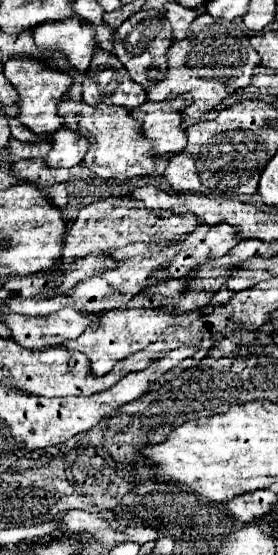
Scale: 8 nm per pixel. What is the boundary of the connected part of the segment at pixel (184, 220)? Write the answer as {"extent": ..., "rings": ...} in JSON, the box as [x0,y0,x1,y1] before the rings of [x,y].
{"extent":[61,196,199,270],"rings":[[[107,196],[101,200],[91,202],[89,206],[79,210],[77,220],[69,226],[67,234],[65,234],[65,246],[63,246],[63,260],[65,264],[61,266],[61,270],[65,270],[65,266],[69,262],[73,262],[75,258],[83,258],[87,254],[91,254],[93,250],[109,250],[109,248],[121,248],[125,244],[131,242],[153,242],[153,240],[161,240],[161,242],[175,242],[175,240],[183,240],[189,232],[193,232],[193,226],[197,226],[199,222],[195,222],[195,218],[191,218],[191,214],[173,214],[169,210],[147,210],[143,206],[141,200],[135,198],[125,198],[125,196]]]}

